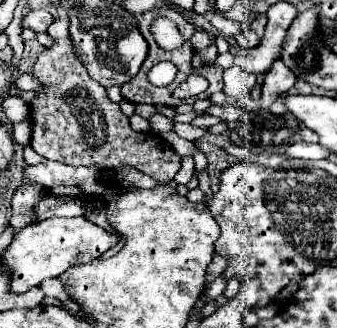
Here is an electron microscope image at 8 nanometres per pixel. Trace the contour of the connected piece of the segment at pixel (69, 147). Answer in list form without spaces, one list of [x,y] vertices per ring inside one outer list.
[[[67,17],[55,19],[49,25],[47,35],[53,39],[53,45],[47,47],[43,53],[39,53],[37,63],[33,67],[33,75],[45,85],[45,91],[41,91],[35,101],[31,101],[31,121],[33,121],[31,147],[35,149],[35,153],[43,155],[49,161],[59,161],[65,165],[101,165],[103,169],[131,165],[159,183],[171,183],[173,177],[177,175],[177,171],[181,169],[181,157],[159,135],[133,131],[129,125],[129,117],[123,115],[123,111],[117,103],[109,101],[105,87],[87,75],[81,61],[73,55]]]

